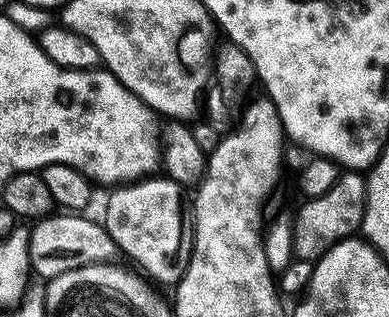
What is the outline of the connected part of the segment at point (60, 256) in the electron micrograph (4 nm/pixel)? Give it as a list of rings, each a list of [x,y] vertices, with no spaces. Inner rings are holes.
[[[53,212],[46,217],[36,219],[29,232],[32,269],[44,276],[54,272],[79,268],[81,265],[95,265],[109,262],[112,254],[118,253],[117,246],[100,221],[92,222],[77,212]]]

